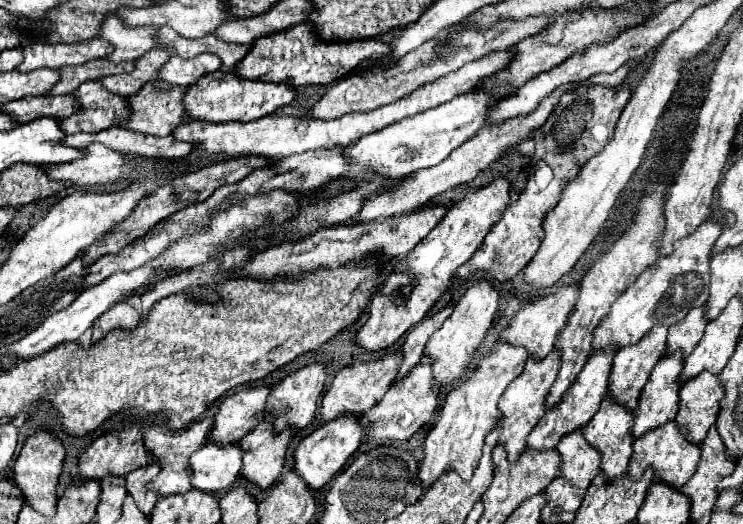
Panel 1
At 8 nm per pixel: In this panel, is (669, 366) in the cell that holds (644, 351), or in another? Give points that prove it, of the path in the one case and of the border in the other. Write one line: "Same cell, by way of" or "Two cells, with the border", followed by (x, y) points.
Two cells, with the border (635, 410), (638, 406), (640, 393), (649, 381), (649, 376), (651, 376), (655, 364), (658, 364), (659, 360), (662, 360), (668, 354)

